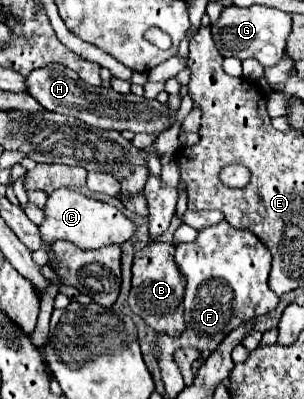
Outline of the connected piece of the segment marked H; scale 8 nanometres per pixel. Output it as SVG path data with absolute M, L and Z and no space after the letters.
M47 65L43 69L35 69L31 75L27 75L27 89L31 97L35 97L45 109L61 115L73 115L93 127L117 131L131 129L133 133L161 133L171 127L169 105L161 105L155 99L151 101L145 97L137 97L133 93L121 95L105 85L91 87L83 79L79 79L75 71L63 65Z

